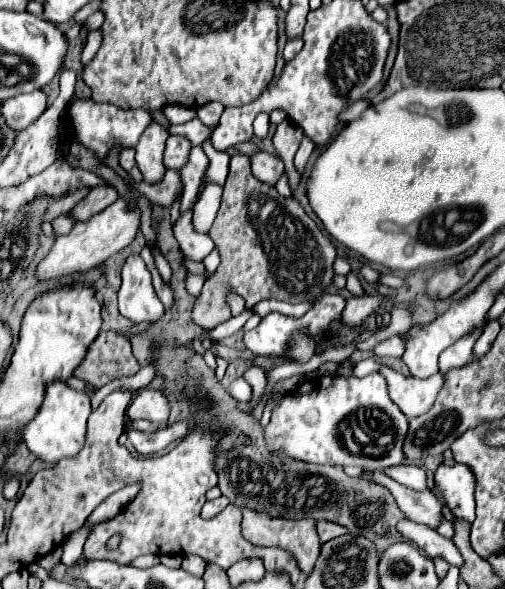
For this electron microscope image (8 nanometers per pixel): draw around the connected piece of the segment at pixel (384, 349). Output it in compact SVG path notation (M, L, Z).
M394 336L394 338L388 339L387 343L379 343L374 348L374 354L380 358L384 358L384 356L396 356L398 358L404 354L404 342L398 336Z

